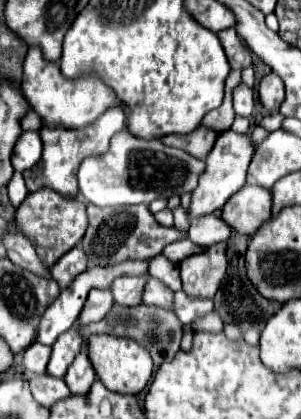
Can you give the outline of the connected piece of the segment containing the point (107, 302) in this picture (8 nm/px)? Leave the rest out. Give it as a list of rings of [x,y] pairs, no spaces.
[[[94,288],[90,294],[88,294],[88,300],[86,300],[86,306],[78,318],[78,322],[84,322],[84,324],[90,324],[90,322],[98,322],[100,318],[104,318],[104,314],[108,314],[108,310],[112,308],[114,304],[114,298],[112,298],[112,292],[110,288]]]

